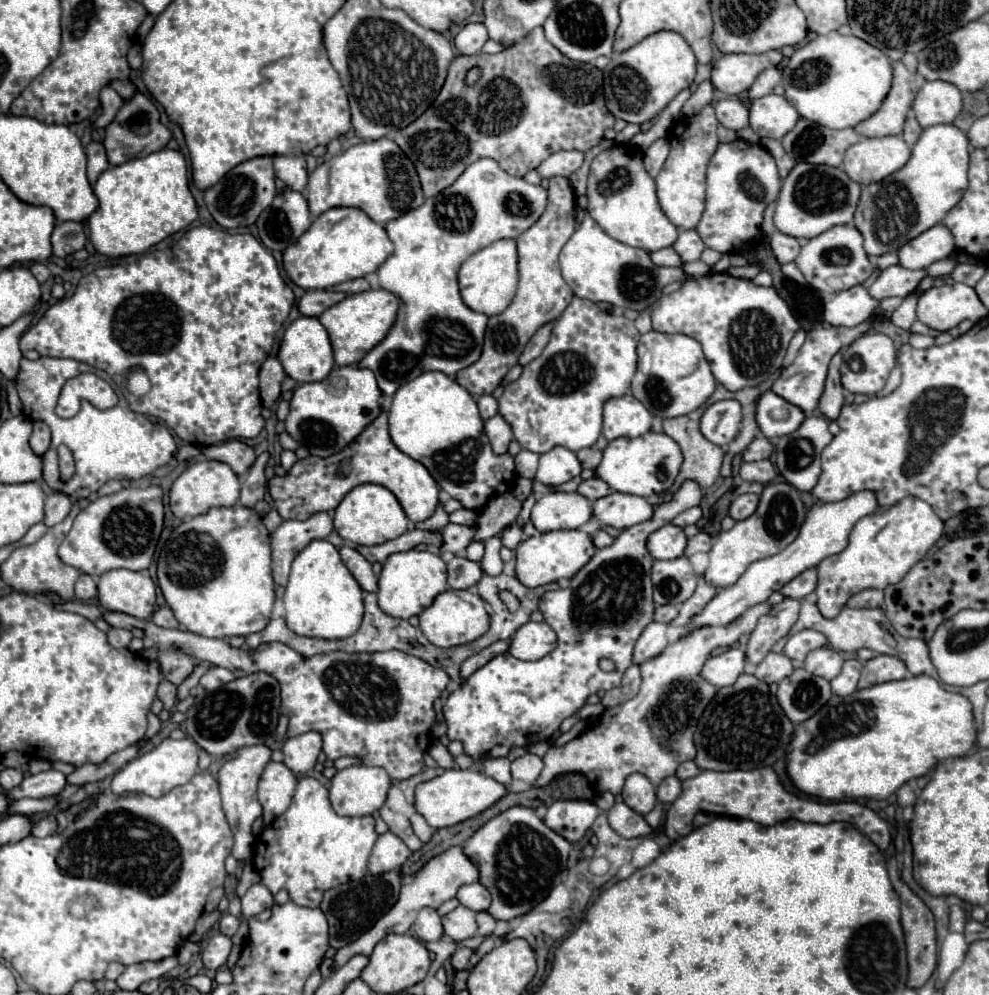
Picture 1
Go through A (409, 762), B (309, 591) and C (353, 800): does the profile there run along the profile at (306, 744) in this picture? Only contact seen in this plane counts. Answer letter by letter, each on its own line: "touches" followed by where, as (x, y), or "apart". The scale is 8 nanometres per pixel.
A: touches (308, 732)
B: apart
C: apart

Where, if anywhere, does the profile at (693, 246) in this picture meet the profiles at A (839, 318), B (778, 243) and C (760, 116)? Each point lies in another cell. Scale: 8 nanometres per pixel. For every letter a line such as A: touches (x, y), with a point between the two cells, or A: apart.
A: apart
B: apart
C: apart

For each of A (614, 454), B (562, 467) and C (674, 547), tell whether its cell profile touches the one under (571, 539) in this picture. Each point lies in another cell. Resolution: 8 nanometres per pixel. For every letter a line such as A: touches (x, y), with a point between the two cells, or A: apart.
A: apart
B: apart
C: apart

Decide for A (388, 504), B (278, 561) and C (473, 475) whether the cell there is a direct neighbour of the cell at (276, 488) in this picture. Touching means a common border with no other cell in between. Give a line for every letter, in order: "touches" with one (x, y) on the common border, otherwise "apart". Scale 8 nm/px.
A: touches (381, 486)
B: touches (309, 517)
C: touches (410, 456)

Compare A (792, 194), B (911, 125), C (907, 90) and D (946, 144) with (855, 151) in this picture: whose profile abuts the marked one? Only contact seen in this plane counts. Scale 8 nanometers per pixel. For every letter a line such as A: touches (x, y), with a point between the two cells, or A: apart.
A: touches (849, 177)
B: touches (905, 142)
C: touches (882, 137)
D: touches (892, 172)

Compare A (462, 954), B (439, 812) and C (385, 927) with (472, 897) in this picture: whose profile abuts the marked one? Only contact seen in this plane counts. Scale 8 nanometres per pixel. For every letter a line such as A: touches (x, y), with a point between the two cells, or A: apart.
A: apart
B: apart
C: touches (463, 885)

